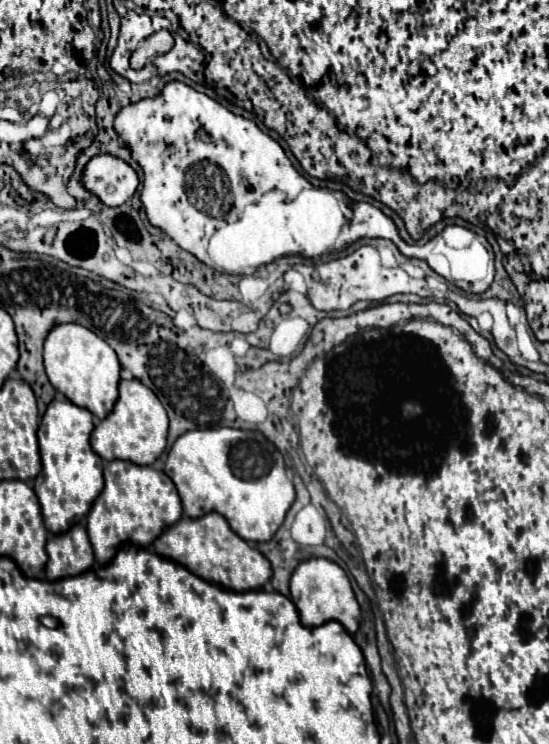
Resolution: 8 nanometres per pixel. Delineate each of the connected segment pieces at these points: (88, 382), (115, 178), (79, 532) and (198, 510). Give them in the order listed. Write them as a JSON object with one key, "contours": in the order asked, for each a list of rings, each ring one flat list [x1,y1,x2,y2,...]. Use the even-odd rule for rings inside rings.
{"contours":[[[78,323,56,325,44,341,44,367,52,387,68,401,88,409,98,419,112,413,122,367,114,349,96,333]],[[94,155,80,179,82,185,108,207,126,203,138,187,136,171,112,155]],[[74,525,68,533,50,537,46,551,48,551,46,565,48,581,58,581,64,577,86,573,94,565,92,545,82,525]],[[232,427,188,431,180,435,172,445,164,465,164,473,174,481,178,489,184,515,196,519,204,513,216,511,228,521,230,529,244,541,270,541,276,529,282,525,286,511,294,501,294,485,286,477,284,459,280,451,260,431,240,431]]]}

